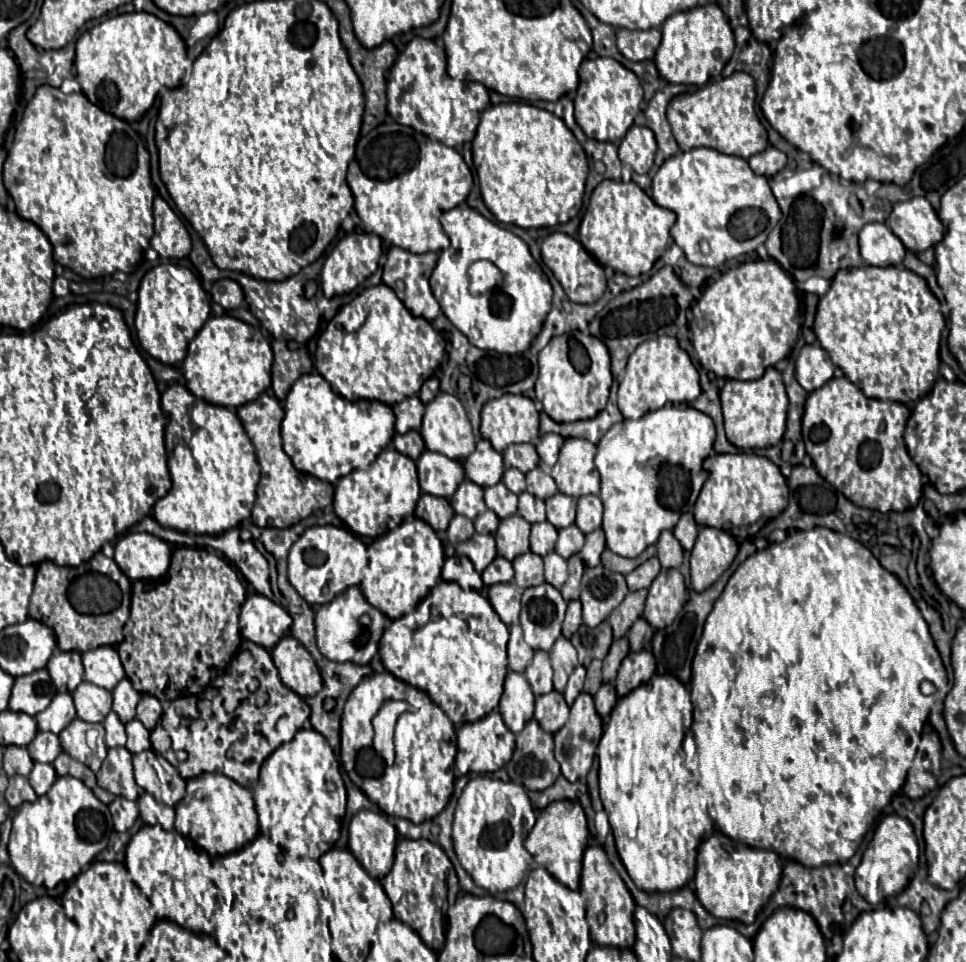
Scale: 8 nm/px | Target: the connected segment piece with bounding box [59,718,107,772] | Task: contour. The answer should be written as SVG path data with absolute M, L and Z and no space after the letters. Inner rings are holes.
M75 718L75 720L59 734L61 748L63 748L69 756L73 756L75 760L79 760L79 762L83 762L85 766L89 766L93 772L99 770L101 762L103 762L105 756L107 756L107 746L103 744L101 738L103 738L103 728L101 728L101 724L89 724L89 722L83 722L83 720L79 720L79 718ZM91 728L97 728L97 730L99 730L99 746L97 746L95 752L93 752L93 750L87 746L87 742L85 742L85 734L87 734L87 730L91 730Z

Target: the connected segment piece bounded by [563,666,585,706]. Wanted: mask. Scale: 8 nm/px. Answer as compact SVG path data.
M577 666L577 668L573 670L573 674L569 676L567 688L565 688L565 692L563 692L565 702L567 702L569 706L571 706L573 700L581 694L581 690L583 690L583 680L585 680L585 668L583 668L583 666Z

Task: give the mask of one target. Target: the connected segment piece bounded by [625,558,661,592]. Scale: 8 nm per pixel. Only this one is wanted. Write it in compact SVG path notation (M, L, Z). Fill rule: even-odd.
M657 558L647 560L639 568L635 568L635 572L631 572L631 574L625 576L627 584L629 584L629 590L635 592L635 590L641 590L641 588L649 588L651 582L655 580L655 576L659 574L659 570L661 570L661 566L659 566Z

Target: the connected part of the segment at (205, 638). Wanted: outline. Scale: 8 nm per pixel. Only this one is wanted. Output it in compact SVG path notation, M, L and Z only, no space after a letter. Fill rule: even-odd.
M177 548L171 556L171 566L163 580L133 582L131 614L125 624L125 639L115 648L123 662L125 677L137 692L155 696L157 700L175 700L179 696L201 694L217 674L225 672L235 652L229 646L239 646L239 608L245 600L245 588L237 572L217 554L205 548Z

